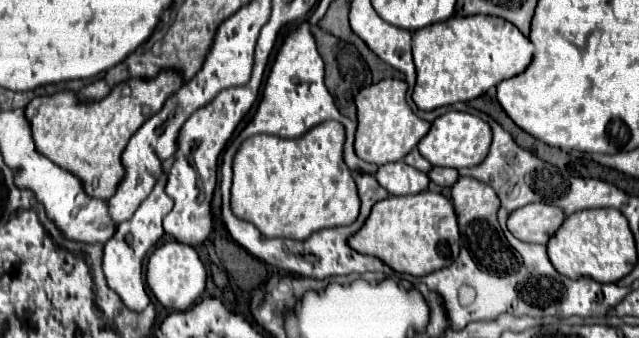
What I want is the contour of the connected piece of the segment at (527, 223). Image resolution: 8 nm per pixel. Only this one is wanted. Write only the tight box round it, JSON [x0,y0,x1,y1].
[508,204,566,244]

